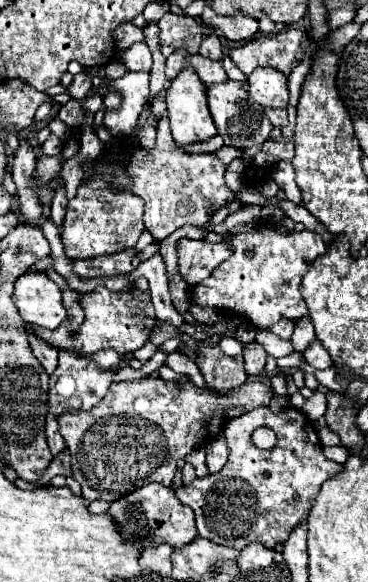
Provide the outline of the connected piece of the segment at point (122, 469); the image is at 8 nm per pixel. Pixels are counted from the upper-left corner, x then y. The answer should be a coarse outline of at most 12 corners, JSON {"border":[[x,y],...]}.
{"border":[[188,376],[112,384],[58,416],[82,496],[114,502],[170,486],[224,410],[268,406],[248,380],[228,396]]}

